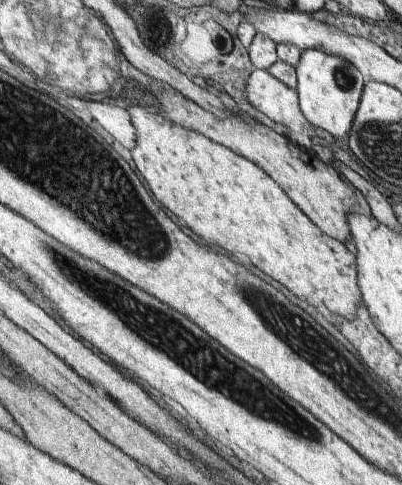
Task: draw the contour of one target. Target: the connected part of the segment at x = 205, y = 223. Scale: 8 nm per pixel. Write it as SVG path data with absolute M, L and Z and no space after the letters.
M140 105L128 108L136 127L136 147L132 149L134 163L144 175L152 195L182 219L198 237L212 245L220 245L232 255L246 255L268 277L278 281L300 300L345 319L354 319L358 307L363 305L357 283L356 257L340 241L325 235L282 191L258 164L251 163L234 151L215 143L199 132L181 127L166 119L158 111Z

